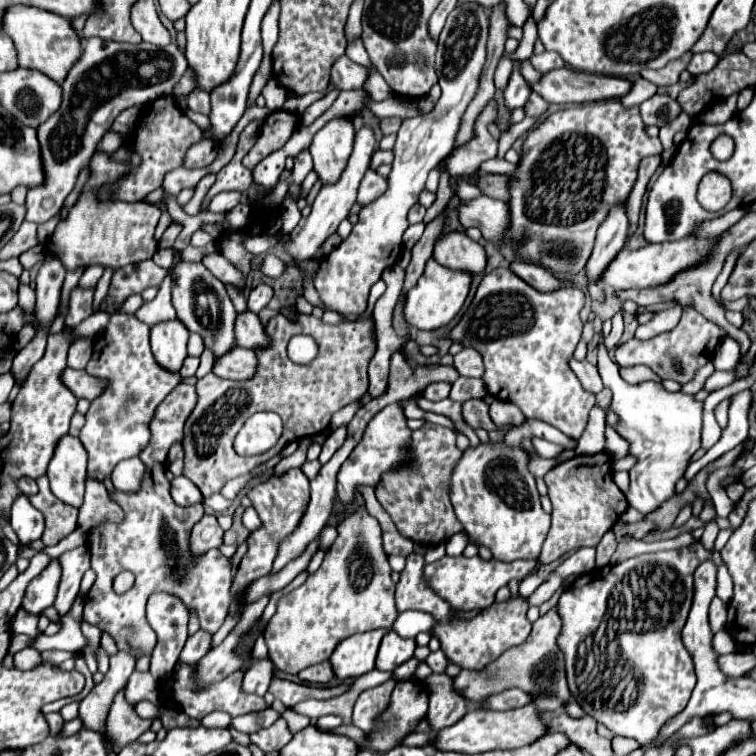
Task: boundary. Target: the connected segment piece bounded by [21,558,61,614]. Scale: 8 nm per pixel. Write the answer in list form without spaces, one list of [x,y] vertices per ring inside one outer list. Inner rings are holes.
[[[53,558],[49,562],[49,566],[27,586],[27,592],[25,592],[21,608],[25,608],[31,614],[41,614],[43,608],[51,606],[53,600],[55,600],[55,594],[57,594],[59,574],[61,574],[59,560]]]

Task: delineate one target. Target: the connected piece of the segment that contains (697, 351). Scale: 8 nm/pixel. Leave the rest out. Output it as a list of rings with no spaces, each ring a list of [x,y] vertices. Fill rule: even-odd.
[[[687,310],[687,312],[683,312],[677,328],[669,330],[667,334],[659,334],[649,340],[631,338],[631,340],[619,344],[615,348],[615,362],[619,366],[643,364],[643,366],[649,366],[651,370],[655,370],[655,374],[661,374],[661,378],[669,378],[679,384],[685,384],[693,378],[697,368],[701,368],[705,362],[711,360],[715,346],[723,338],[725,338],[725,334],[723,334],[721,326],[715,326],[711,320],[703,318],[703,314],[699,314],[695,310]],[[675,362],[679,362],[679,370],[675,370]]]

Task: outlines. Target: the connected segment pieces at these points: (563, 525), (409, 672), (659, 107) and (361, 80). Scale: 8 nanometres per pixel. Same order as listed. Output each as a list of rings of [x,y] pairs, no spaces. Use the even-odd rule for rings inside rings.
[[[599,452],[593,456],[573,456],[545,474],[545,484],[549,488],[549,498],[553,504],[551,530],[543,542],[539,556],[541,564],[553,562],[565,552],[597,546],[601,536],[615,526],[621,514],[629,508],[625,494],[619,490],[611,476],[611,456]]]
[[[411,658],[405,664],[401,664],[397,670],[393,670],[393,676],[397,676],[397,680],[407,680],[407,678],[411,678],[415,674],[415,670],[417,670],[419,664],[421,664],[421,660]]]
[[[669,94],[651,96],[639,106],[639,110],[641,110],[641,118],[645,126],[659,126],[659,128],[673,122],[683,112],[679,102],[671,98]]]
[[[341,56],[331,70],[331,84],[329,88],[339,88],[339,90],[353,90],[361,88],[369,78],[369,68],[351,62],[347,56]]]

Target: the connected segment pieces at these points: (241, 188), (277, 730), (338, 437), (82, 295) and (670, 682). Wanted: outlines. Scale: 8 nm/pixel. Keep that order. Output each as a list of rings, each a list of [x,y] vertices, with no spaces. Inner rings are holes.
[[[231,160],[227,166],[223,166],[217,174],[217,182],[211,186],[209,192],[219,194],[223,190],[237,190],[237,192],[245,192],[251,186],[251,172],[241,164]]]
[[[283,718],[275,720],[269,728],[263,728],[255,734],[251,734],[251,742],[257,744],[263,752],[275,752],[281,750],[293,736],[287,730],[287,724]]]
[[[347,425],[340,426],[334,430],[331,435],[326,439],[322,446],[322,451],[318,460],[321,464],[328,462],[333,454],[341,447],[347,436]]]
[[[73,288],[71,302],[69,302],[69,314],[65,318],[65,326],[71,326],[73,328],[79,322],[83,322],[87,316],[91,316],[93,314],[91,302],[93,302],[93,290]]]
[[[697,542],[689,548],[683,548],[683,550],[671,550],[671,552],[655,552],[655,554],[641,554],[641,556],[635,556],[631,560],[625,560],[621,564],[615,564],[615,566],[603,566],[603,568],[595,568],[593,572],[589,574],[583,574],[579,576],[577,580],[572,583],[567,589],[563,591],[557,604],[557,610],[561,620],[563,620],[563,632],[559,636],[559,646],[565,654],[565,660],[567,660],[567,682],[569,682],[569,690],[571,690],[571,696],[579,702],[581,700],[581,706],[585,708],[585,712],[589,716],[593,716],[599,724],[605,724],[615,736],[625,736],[625,738],[633,738],[637,740],[641,746],[647,746],[647,744],[653,744],[657,740],[657,732],[659,728],[665,724],[665,720],[673,718],[675,714],[679,714],[689,698],[691,698],[691,690],[695,688],[695,664],[691,662],[691,654],[687,652],[687,648],[683,646],[683,640],[681,640],[681,630],[685,626],[685,620],[687,620],[687,614],[689,614],[689,608],[691,608],[691,598],[693,598],[693,572],[695,568],[705,562],[709,558],[709,552]],[[623,664],[627,668],[633,670],[635,674],[635,688],[637,688],[637,698],[633,698],[629,704],[625,704],[623,700],[623,692],[627,686],[621,684],[621,676],[617,674],[619,670],[617,668],[623,668]]]

